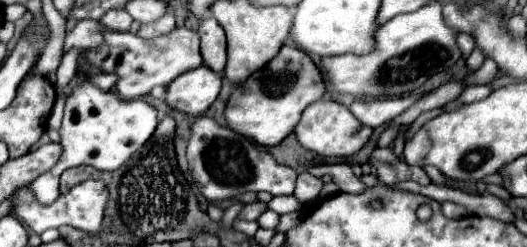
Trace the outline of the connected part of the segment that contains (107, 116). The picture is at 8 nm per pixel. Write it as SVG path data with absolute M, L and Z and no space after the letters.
M82 82L66 100L64 120L60 128L62 136L62 158L46 174L40 174L28 184L36 202L50 204L58 198L58 178L64 170L74 166L94 166L98 170L118 170L126 164L134 152L138 152L156 130L156 110L142 98L122 100L114 92L104 92L90 82Z

